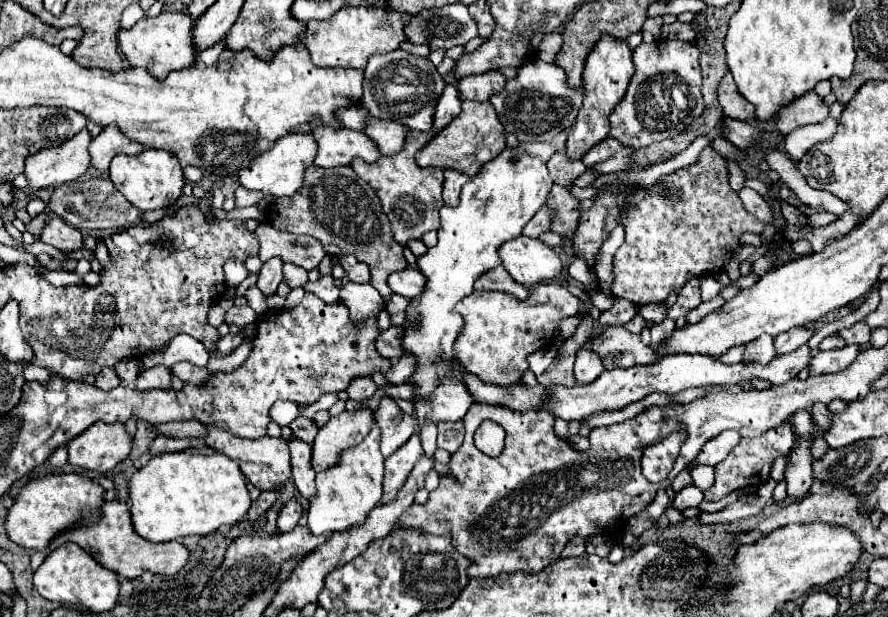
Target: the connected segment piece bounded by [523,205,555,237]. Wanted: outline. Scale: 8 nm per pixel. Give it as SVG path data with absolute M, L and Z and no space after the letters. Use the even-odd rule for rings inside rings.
M545 205L545 207L529 221L529 225L523 229L523 235L527 235L527 237L539 237L541 233L549 231L553 219L555 219L555 215L551 213L551 207Z

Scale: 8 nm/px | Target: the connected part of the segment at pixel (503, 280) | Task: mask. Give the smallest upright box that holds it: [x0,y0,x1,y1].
[475,267,529,299]

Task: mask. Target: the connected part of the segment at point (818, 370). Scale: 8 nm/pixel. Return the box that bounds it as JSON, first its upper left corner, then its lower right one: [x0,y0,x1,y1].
[809,345,859,377]

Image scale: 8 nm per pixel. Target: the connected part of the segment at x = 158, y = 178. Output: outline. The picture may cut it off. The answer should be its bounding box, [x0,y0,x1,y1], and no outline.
[109,149,185,211]

